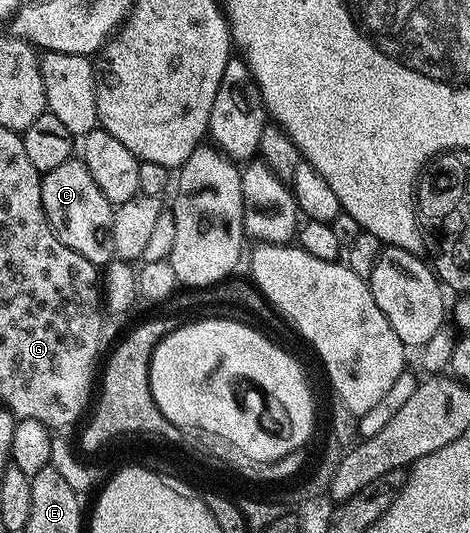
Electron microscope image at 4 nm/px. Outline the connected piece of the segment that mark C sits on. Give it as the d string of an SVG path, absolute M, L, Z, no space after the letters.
M70 157L58 169L50 169L43 172L40 180L40 204L44 215L48 218L56 240L69 247L86 261L97 265L109 262L110 251L100 240L100 231L107 232L112 221L113 204L94 186L91 175L88 174L87 164L76 157Z

